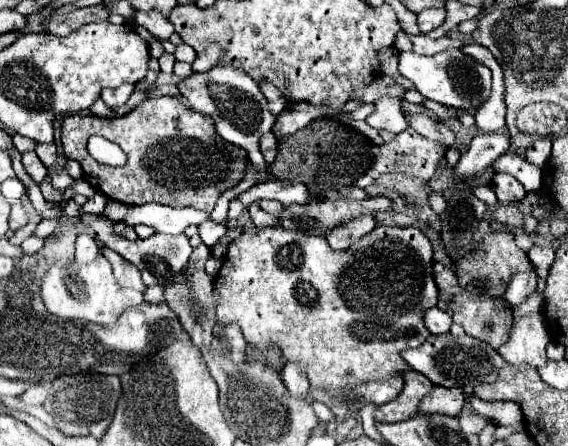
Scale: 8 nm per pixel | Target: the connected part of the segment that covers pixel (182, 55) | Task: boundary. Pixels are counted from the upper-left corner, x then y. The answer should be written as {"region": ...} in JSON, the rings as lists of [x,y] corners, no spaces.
{"region":[[[181,42],[179,46],[177,46],[177,50],[175,50],[175,60],[179,60],[179,62],[193,62],[195,60],[195,50],[191,48],[191,46],[187,46],[185,42]]]}

